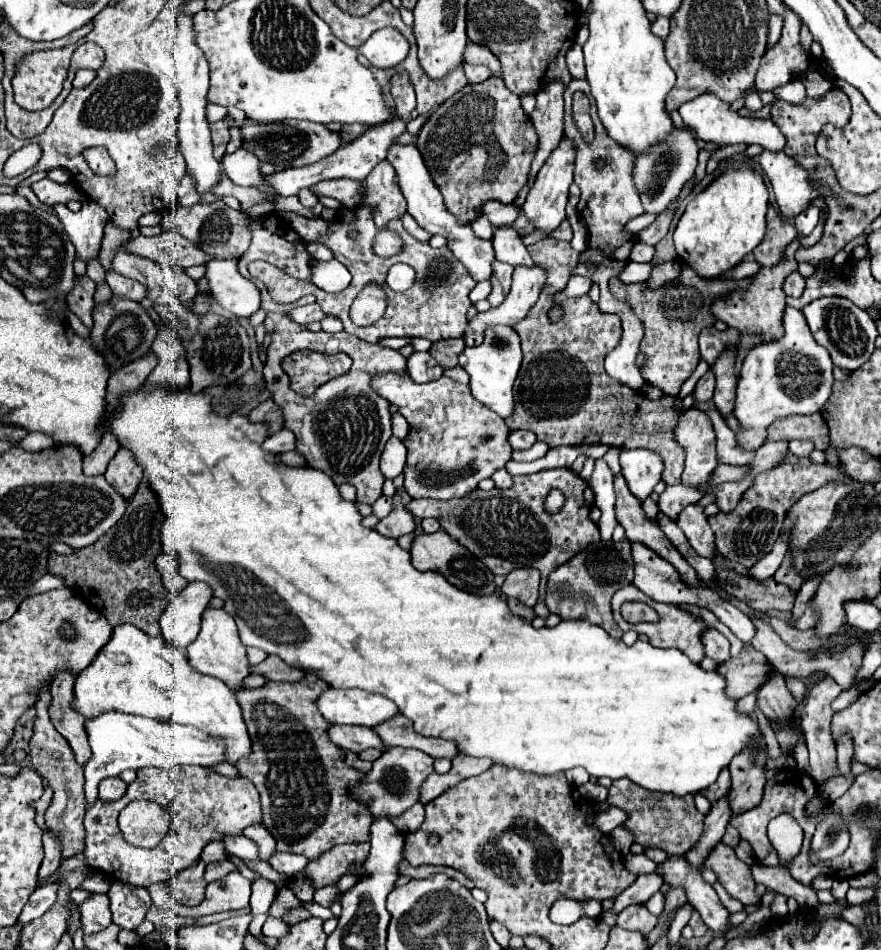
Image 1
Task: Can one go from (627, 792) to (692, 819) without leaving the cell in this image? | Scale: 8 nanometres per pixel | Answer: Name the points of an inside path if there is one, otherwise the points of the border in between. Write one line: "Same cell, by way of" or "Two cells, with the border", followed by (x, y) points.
Same cell, by way of (690, 809)

